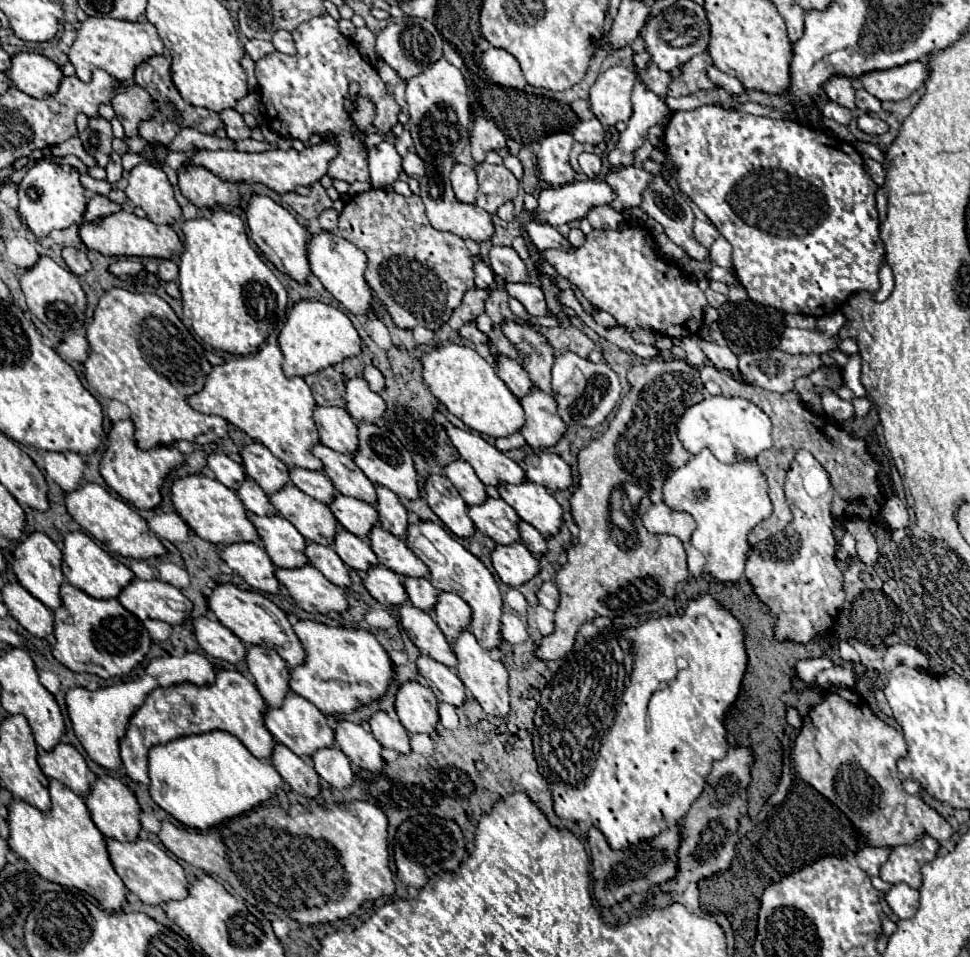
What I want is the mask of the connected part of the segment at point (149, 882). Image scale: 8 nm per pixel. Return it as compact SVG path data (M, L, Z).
M107 838L105 844L117 876L123 880L129 892L141 898L143 904L151 906L167 900L181 900L183 896L187 896L187 878L183 868L177 864L177 860L167 856L165 850L161 850L153 842L141 840L141 838L137 838L135 842L119 842L119 840Z

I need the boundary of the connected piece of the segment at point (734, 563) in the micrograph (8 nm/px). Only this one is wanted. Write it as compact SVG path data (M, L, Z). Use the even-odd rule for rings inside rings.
M711 450L691 456L683 468L677 468L663 486L663 502L673 510L691 514L697 530L691 544L703 552L707 566L705 572L721 582L737 582L743 578L747 562L747 536L749 532L773 512L769 498L769 484L757 460L745 458L733 464L723 464Z

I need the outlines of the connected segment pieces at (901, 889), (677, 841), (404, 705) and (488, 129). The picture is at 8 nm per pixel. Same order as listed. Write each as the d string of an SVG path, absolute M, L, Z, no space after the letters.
M907 884L891 886L891 890L885 894L885 900L899 920L909 920L915 914L915 908L919 908L919 892Z
M681 826L667 828L659 836L639 842L627 850L613 850L599 828L587 832L591 846L593 864L593 892L601 906L613 906L631 894L645 894L649 888L667 882L679 872L679 846L681 846Z
M403 682L395 694L395 712L407 732L431 734L439 724L435 694L419 682Z
M473 102L473 108L479 110L479 116L475 120L475 126L471 128L471 150L473 150L473 158L477 164L481 164L485 160L485 154L495 150L495 148L503 148L507 142L507 136L493 124L493 120L489 116L483 114L479 102Z

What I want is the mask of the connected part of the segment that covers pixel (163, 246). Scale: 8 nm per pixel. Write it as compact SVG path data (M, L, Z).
M129 210L115 212L111 216L99 218L95 222L83 222L77 226L77 234L83 244L103 256L155 256L155 258L171 258L173 252L181 250L179 236L171 230L171 226L153 224L147 218L139 218Z

